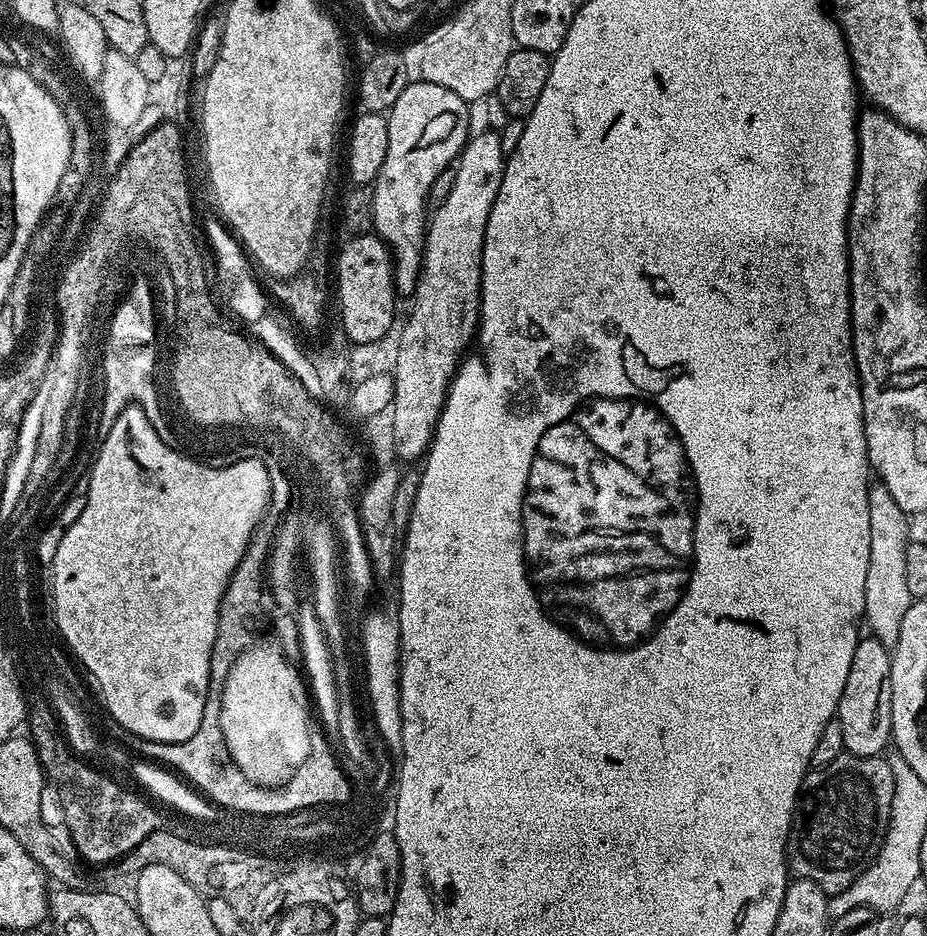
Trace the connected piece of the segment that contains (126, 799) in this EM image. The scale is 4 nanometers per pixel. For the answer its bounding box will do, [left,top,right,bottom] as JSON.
[41,761,165,866]

